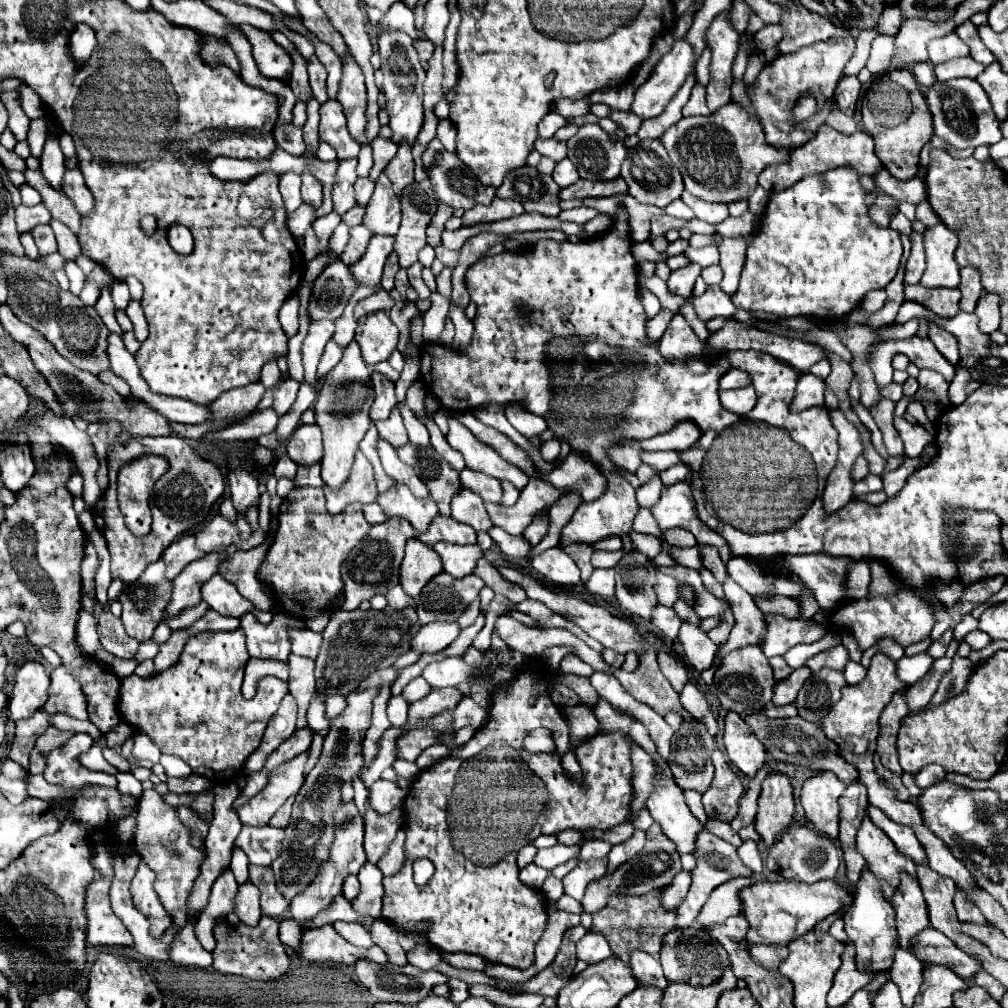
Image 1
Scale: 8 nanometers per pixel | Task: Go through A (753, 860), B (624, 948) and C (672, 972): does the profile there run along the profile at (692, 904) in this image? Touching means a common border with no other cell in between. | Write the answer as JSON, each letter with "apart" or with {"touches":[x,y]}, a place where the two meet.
{"A":{"touches":[742,861]},"B":{"touches":[675,919]},"C":{"touches":[684,927]}}

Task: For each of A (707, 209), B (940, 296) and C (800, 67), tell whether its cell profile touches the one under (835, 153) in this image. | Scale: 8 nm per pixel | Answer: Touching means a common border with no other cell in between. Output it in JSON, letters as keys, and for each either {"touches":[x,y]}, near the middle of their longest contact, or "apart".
{"A":"apart","B":"apart","C":{"touches":[809,139]}}

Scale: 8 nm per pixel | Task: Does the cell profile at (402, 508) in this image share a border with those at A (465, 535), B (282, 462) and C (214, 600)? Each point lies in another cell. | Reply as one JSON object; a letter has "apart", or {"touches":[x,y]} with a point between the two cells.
{"A":{"touches":[428,525]},"B":"apart","C":"apart"}

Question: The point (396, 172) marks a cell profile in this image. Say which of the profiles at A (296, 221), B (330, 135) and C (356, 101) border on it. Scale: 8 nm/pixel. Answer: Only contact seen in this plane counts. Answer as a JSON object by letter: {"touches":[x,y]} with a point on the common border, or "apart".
{"A":"apart","B":"apart","C":"apart"}

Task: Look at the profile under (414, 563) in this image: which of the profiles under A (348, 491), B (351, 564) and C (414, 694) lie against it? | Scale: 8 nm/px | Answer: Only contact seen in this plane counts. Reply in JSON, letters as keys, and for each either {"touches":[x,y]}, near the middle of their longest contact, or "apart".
{"A":"apart","B":{"touches":[402,558]},"C":"apart"}

